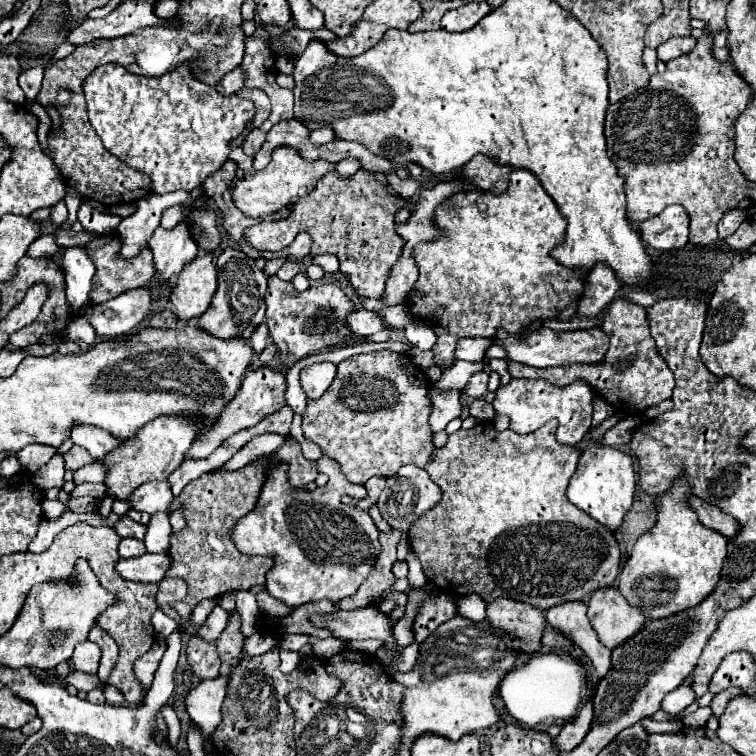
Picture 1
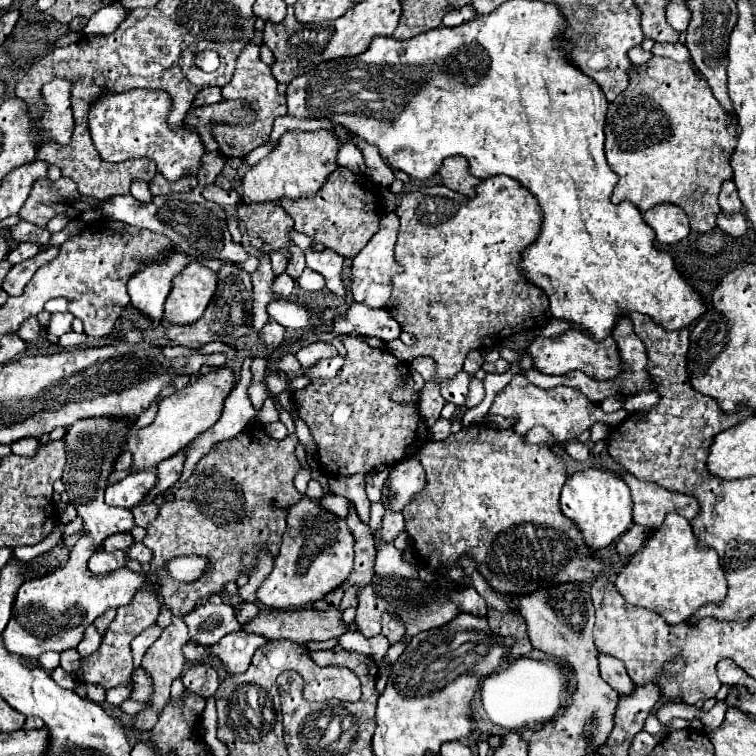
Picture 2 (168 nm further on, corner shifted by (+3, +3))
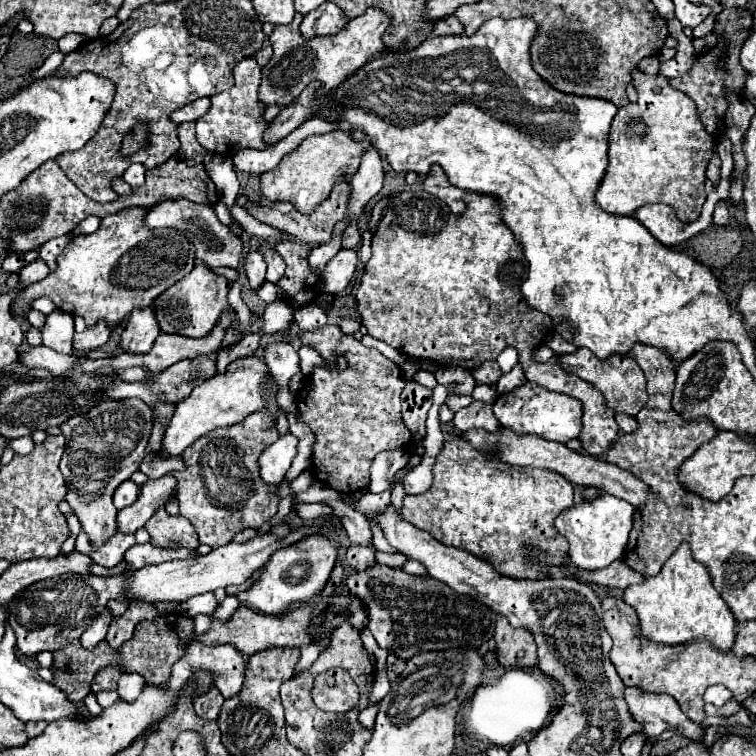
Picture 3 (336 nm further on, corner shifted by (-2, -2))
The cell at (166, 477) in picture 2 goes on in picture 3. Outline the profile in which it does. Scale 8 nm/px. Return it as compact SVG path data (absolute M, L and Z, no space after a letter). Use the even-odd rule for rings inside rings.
M170 475L146 481L140 489L136 503L118 511L118 533L136 533L140 527L144 527L144 523L154 515L154 511L174 497L174 485L176 481Z

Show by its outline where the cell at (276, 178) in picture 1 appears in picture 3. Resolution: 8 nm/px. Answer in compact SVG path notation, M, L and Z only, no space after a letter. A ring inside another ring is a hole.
M336 129L326 135L306 137L294 151L282 157L280 165L260 177L260 189L268 201L288 201L302 213L310 213L320 201L324 201L332 187L340 181L350 181L360 167L362 155L370 149L370 141L354 141L350 131Z

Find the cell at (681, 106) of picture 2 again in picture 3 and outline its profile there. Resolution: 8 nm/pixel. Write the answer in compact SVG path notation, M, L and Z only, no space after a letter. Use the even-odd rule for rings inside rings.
M634 71L632 85L638 91L638 101L618 109L612 121L608 167L594 201L612 215L632 215L642 205L664 203L676 211L680 221L696 221L706 201L706 165L714 139L702 129L694 101L672 89L666 77Z

